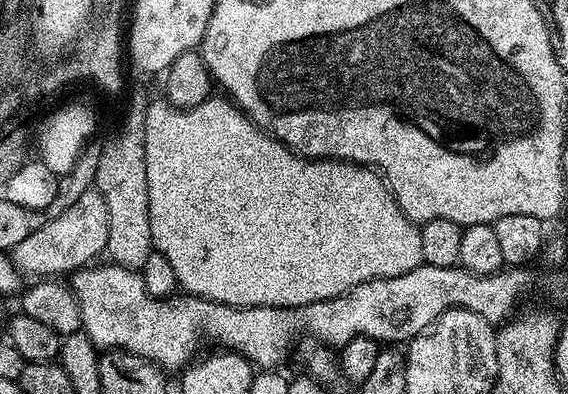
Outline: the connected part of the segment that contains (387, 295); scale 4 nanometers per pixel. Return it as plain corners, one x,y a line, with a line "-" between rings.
92,263
71,274
72,294
78,299
78,307
82,315
82,332
100,351
123,351
153,361
165,371
180,371
197,356
196,348
203,341
209,341
212,347
224,351
241,353
253,366
264,371
272,371
288,357
292,344
299,337
313,337
313,342
323,343
328,347
339,347
350,343
355,337
369,337
381,343
407,343
413,337
425,332
440,316
451,309
474,311
474,315
482,315
493,325
499,326
509,320
517,312
516,304
523,297
528,297
535,287
531,268
505,267
497,273
478,275
459,265
450,267
434,267
419,265
414,271
406,271
406,275
370,279
366,283
358,283
350,291
325,301
315,301
309,305
298,305
291,309
275,309
269,305
223,305
217,301
207,301
204,297
191,295
169,295
163,299
152,297
144,286
141,274
135,269
124,265

